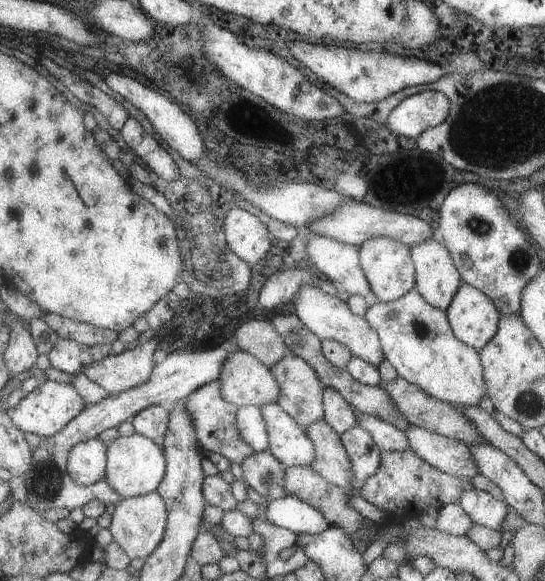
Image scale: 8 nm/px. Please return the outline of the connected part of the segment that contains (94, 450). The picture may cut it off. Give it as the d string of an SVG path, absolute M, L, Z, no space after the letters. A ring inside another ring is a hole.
M91 439L72 448L68 471L72 479L83 486L94 485L107 478L108 444Z

